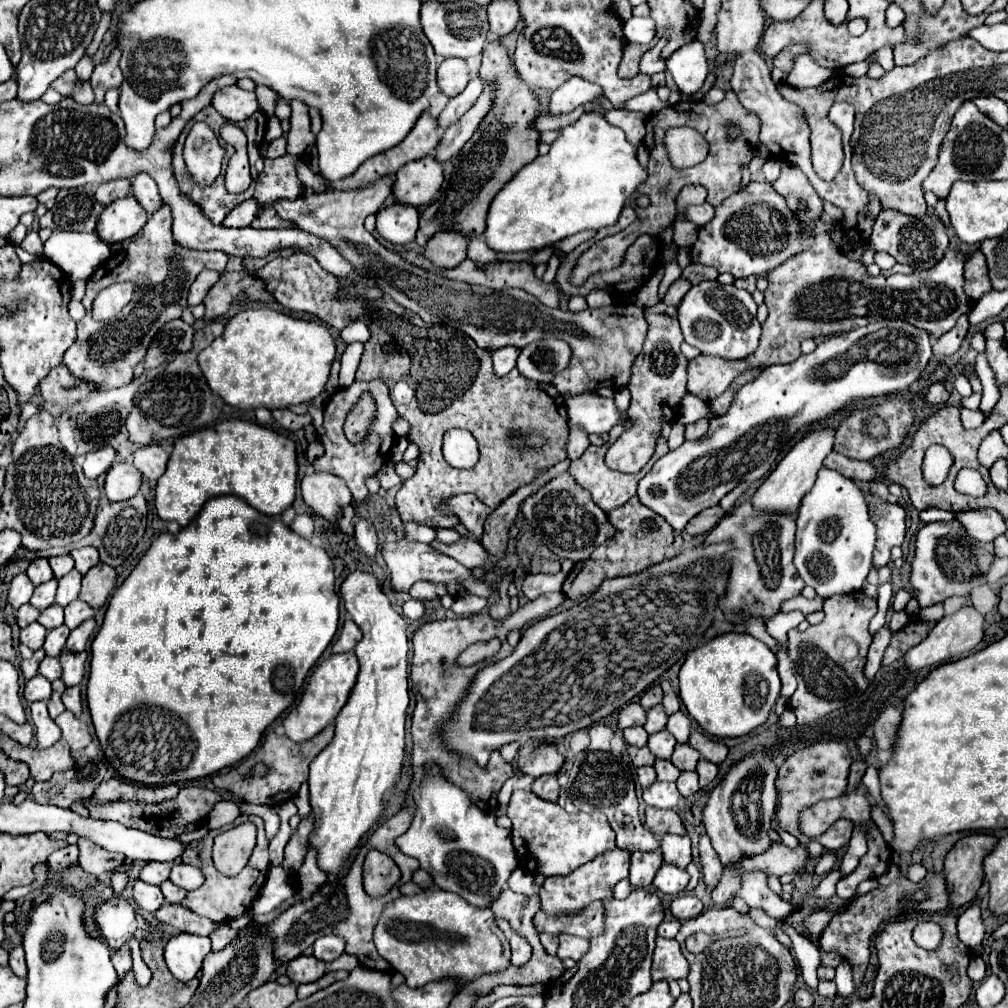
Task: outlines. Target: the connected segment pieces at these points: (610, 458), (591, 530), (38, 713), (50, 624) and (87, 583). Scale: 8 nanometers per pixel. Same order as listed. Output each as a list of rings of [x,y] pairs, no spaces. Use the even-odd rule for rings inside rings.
[[[658,302],[652,308],[644,310],[644,318],[648,322],[648,334],[642,352],[636,356],[630,368],[628,388],[632,392],[632,402],[628,408],[628,418],[634,422],[630,430],[626,430],[606,452],[606,466],[618,472],[638,472],[654,454],[654,436],[660,432],[660,422],[664,418],[676,420],[674,412],[678,402],[688,392],[686,390],[686,366],[688,360],[680,352],[680,344],[684,342],[674,308]]]
[[[568,472],[558,474],[546,482],[538,492],[528,496],[522,504],[526,520],[534,528],[534,536],[540,544],[546,544],[558,558],[580,562],[586,560],[602,542],[614,536],[614,528],[608,522],[606,514],[592,502],[588,492],[572,480]]]
[[[34,702],[32,706],[32,724],[36,728],[36,738],[40,748],[50,748],[52,744],[56,744],[62,736],[58,724],[50,718],[46,702]]]
[[[52,604],[50,608],[42,610],[42,614],[40,614],[38,622],[40,622],[44,628],[52,630],[52,628],[56,628],[56,626],[64,624],[64,610],[62,610],[58,604]]]
[[[96,564],[82,578],[82,590],[78,600],[86,602],[94,610],[100,610],[106,604],[110,592],[114,590],[114,584],[116,584],[116,570],[110,568],[108,564]]]

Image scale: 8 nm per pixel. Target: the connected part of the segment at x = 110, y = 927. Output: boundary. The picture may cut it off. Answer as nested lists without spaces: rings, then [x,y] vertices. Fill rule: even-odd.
[[[116,872],[112,876],[114,896],[108,898],[96,910],[96,924],[112,952],[116,952],[116,950],[120,950],[120,946],[128,944],[138,928],[140,928],[140,938],[146,938],[144,932],[154,930],[150,924],[144,924],[144,918],[130,906],[130,902],[126,898],[120,896],[120,892],[122,892],[120,880],[128,880],[124,872]]]

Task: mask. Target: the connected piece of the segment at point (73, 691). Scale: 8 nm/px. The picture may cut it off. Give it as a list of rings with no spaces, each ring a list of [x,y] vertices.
[[[72,686],[72,688],[66,688],[66,692],[62,694],[62,702],[64,706],[74,712],[78,718],[82,714],[82,696],[80,696],[80,686]]]

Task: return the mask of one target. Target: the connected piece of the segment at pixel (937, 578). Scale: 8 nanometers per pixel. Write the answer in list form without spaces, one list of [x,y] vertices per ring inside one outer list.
[[[958,520],[924,524],[916,534],[916,554],[912,560],[912,596],[920,608],[944,602],[950,596],[968,596],[972,588],[986,584],[986,572],[994,562],[994,544],[972,540]]]

